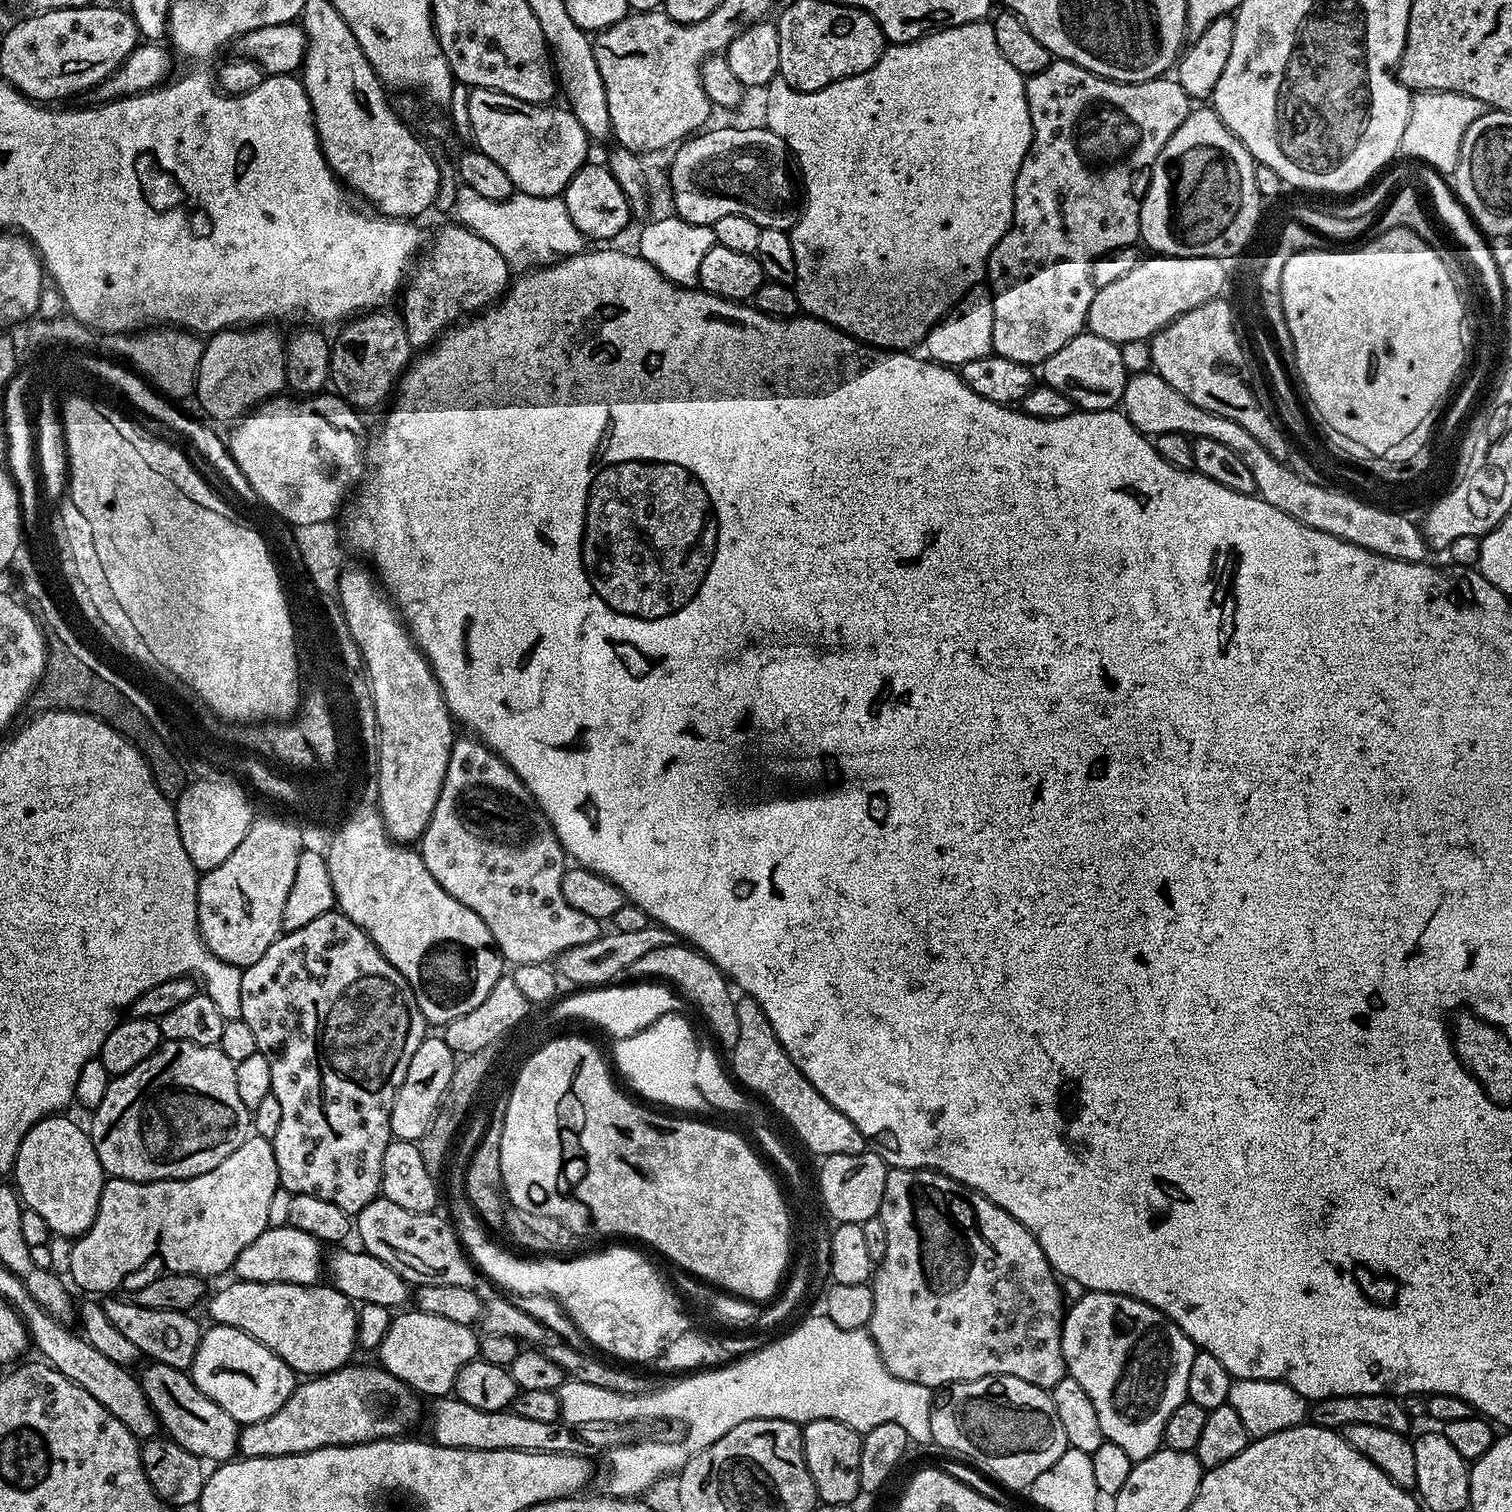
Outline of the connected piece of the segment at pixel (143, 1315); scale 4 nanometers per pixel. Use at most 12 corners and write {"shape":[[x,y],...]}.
{"shape":[[103,1301],[149,1361],[191,1369],[201,1325],[188,1312]]}

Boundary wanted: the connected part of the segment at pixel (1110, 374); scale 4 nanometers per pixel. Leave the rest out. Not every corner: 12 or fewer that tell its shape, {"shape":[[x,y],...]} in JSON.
{"shape":[[1079,332],[1042,365],[1077,409],[1107,412],[1130,373],[1120,345]]}

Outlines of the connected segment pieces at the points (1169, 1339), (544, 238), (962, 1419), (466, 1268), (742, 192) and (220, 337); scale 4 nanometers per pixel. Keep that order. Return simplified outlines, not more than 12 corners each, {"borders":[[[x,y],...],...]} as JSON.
{"borders":[[[1085,1291],[1067,1375],[1105,1440],[1160,1451],[1198,1349],[1169,1316]],[[456,190],[454,216],[516,270],[585,251],[560,196]],[[1022,1378],[951,1385],[932,1444],[1031,1489],[1069,1447]],[[383,1198],[359,1247],[409,1285],[470,1288],[478,1272],[436,1212]],[[709,127],[671,153],[675,215],[790,230],[802,177],[767,127]],[[272,326],[213,332],[194,397],[235,422],[286,388]]]}

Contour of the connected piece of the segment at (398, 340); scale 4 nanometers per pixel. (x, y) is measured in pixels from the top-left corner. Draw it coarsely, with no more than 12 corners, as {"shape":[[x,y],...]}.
{"shape":[[369,310],[331,341],[331,387],[387,401],[414,356],[399,311]]}

